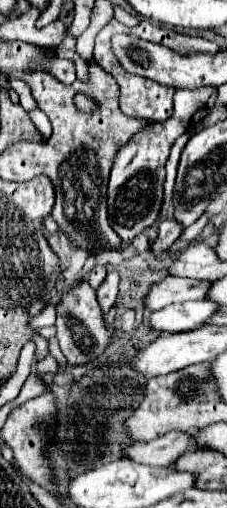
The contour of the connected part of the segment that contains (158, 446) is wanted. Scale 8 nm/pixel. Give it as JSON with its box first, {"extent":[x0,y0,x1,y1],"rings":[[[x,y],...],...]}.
{"extent":[124,432,190,466],"rings":[[[168,432],[150,442],[132,442],[124,448],[124,456],[138,464],[170,466],[190,446],[190,434]]]}

